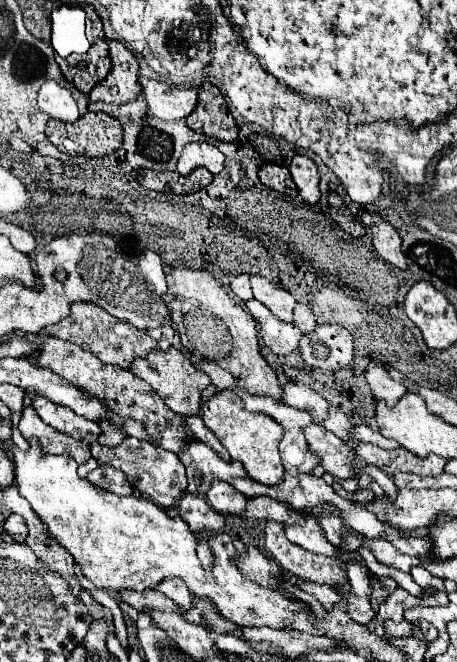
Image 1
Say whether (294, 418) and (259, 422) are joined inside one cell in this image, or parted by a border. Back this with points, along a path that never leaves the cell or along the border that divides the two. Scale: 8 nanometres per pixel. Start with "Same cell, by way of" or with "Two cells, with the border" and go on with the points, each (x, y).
Two cells, with the border (242, 401), (248, 411), (266, 413), (266, 415), (270, 415), (272, 419), (275, 419), (282, 425), (284, 436), (282, 441), (280, 441), (279, 448)

